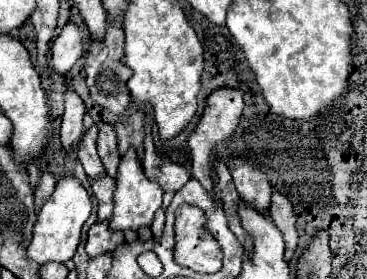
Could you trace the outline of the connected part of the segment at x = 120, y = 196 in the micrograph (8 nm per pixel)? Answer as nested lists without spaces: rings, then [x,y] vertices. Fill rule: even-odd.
[[[127,152],[121,158],[119,164],[119,174],[117,174],[117,184],[115,184],[115,208],[113,208],[113,218],[109,222],[109,228],[113,232],[121,230],[135,230],[139,232],[141,228],[149,228],[155,220],[155,212],[161,208],[161,200],[163,200],[163,192],[159,188],[159,184],[151,184],[145,174],[143,168],[135,156],[135,152]]]

